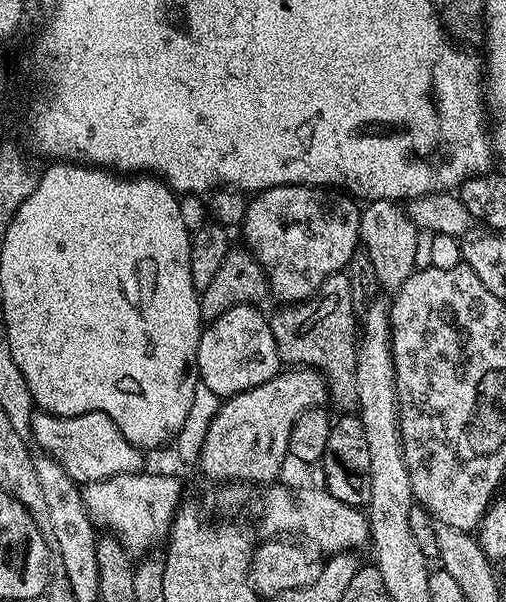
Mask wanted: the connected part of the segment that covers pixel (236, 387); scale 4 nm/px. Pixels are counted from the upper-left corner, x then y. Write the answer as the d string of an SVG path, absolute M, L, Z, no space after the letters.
M245 303L228 309L219 319L209 320L202 328L198 346L198 377L201 386L212 389L220 397L229 397L264 385L283 370L278 356L276 337L270 328L270 320L261 315L257 306Z

